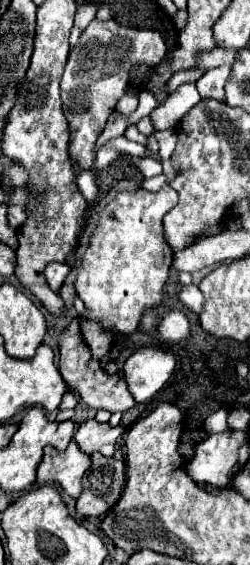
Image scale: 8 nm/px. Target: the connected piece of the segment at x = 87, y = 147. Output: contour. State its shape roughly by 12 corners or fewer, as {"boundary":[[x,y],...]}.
{"boundary":[[90,22],[60,82],[70,154],[92,168],[94,142],[128,88],[156,66],[156,30]]}

